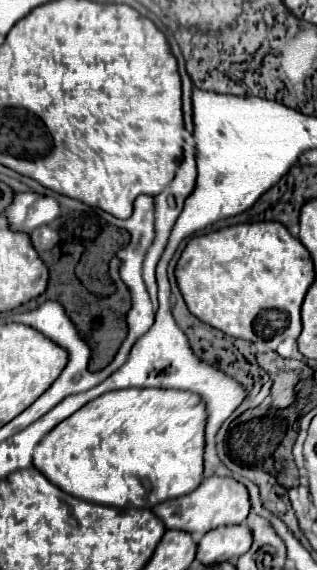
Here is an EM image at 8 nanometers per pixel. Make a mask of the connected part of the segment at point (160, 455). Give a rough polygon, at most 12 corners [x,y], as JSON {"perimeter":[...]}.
{"perimeter":[[112,390],[32,464],[66,494],[152,508],[202,482],[206,408]]}

